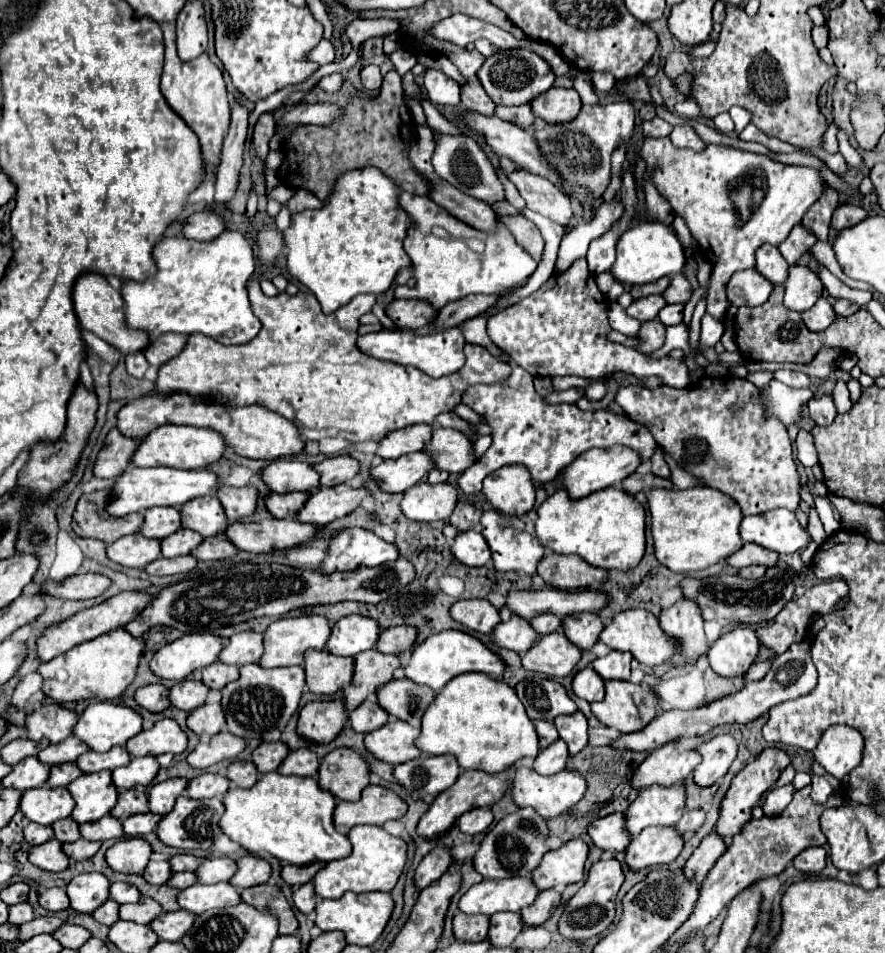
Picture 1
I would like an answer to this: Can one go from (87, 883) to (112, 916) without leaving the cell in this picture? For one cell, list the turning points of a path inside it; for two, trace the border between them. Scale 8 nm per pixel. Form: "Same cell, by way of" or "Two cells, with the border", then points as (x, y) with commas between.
Two cells, with the border (92, 915), (94, 913), (94, 910), (97, 910), (100, 906), (102, 906), (102, 904), (105, 904), (109, 899)

